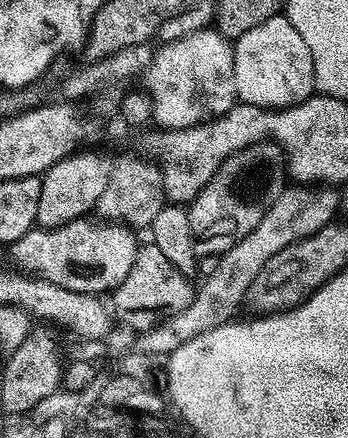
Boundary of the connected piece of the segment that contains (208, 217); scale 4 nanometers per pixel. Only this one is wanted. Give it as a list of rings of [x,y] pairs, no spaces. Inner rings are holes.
[[[259,140],[256,144],[251,144],[230,154],[230,158],[226,158],[222,162],[222,166],[218,166],[214,178],[210,178],[210,182],[206,182],[206,186],[202,186],[200,193],[187,205],[190,230],[192,237],[196,240],[194,250],[197,257],[219,257],[229,248],[233,248],[242,238],[246,238],[246,234],[250,234],[250,230],[254,230],[254,226],[258,226],[258,222],[262,222],[266,210],[270,210],[270,206],[274,206],[278,194],[282,194],[285,186],[286,157],[284,149],[279,144],[270,140]]]

